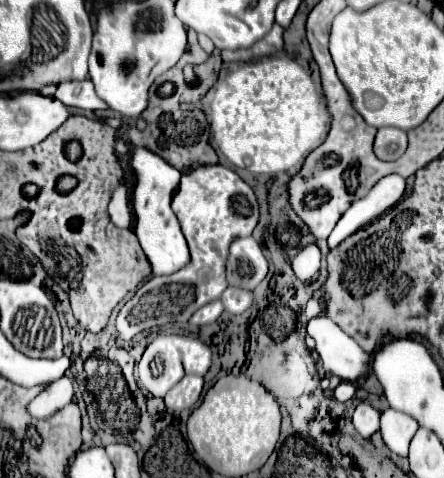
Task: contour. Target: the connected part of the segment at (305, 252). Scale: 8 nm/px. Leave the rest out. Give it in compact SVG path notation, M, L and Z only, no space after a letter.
M308 244L306 248L302 248L300 254L294 256L292 268L302 282L314 278L314 274L320 270L320 248L316 244Z

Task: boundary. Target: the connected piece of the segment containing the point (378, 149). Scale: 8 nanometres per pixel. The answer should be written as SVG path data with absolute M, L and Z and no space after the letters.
M380 128L374 142L374 152L380 160L398 160L406 150L406 132L398 128Z

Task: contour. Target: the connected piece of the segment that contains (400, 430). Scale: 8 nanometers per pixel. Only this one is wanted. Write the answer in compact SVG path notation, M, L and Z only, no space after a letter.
M384 410L380 418L380 434L384 444L398 456L408 456L408 444L418 430L418 422L404 412Z

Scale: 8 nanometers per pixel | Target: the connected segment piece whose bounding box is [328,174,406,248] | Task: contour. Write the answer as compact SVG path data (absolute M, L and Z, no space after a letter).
M400 174L384 176L362 200L354 202L346 210L344 218L340 218L340 222L336 224L332 234L328 236L328 246L330 248L336 248L342 240L346 240L350 234L354 234L358 228L362 228L364 224L368 224L376 216L380 216L386 208L390 208L392 204L396 204L403 197L406 187L388 187L388 181L390 180L395 182L404 180L404 178Z

